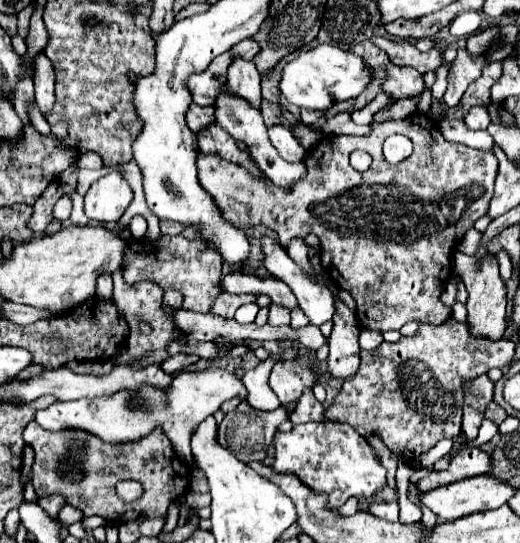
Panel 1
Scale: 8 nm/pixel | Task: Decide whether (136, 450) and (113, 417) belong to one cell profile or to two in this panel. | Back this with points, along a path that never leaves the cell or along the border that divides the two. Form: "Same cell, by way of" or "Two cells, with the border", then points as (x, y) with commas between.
Two cells, with the border (91, 433), (107, 443), (119, 444), (138, 441), (141, 437), (146, 437), (154, 428)

